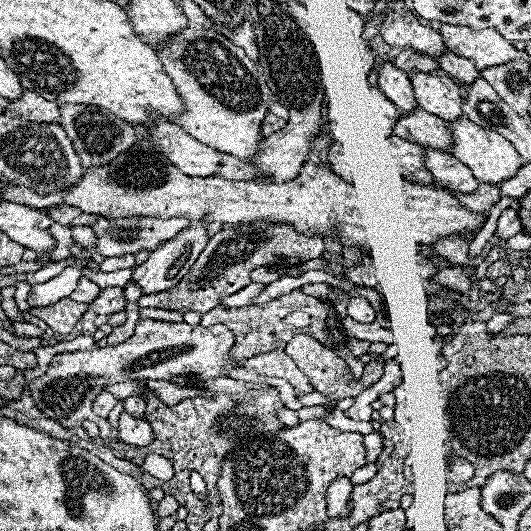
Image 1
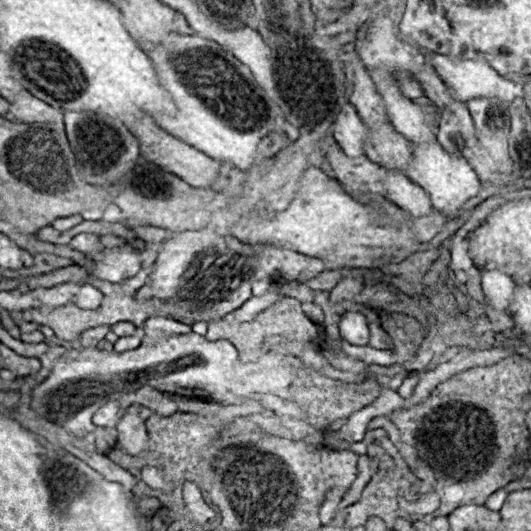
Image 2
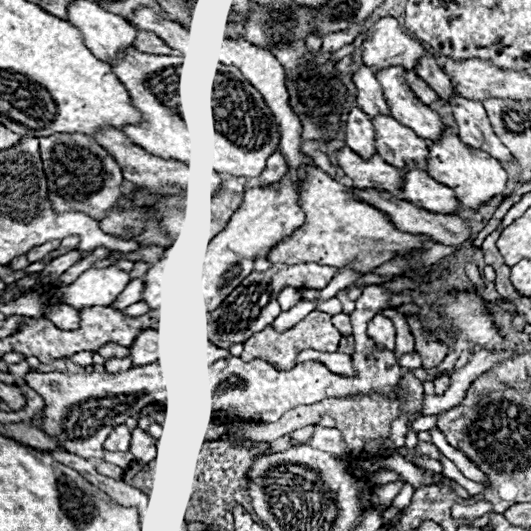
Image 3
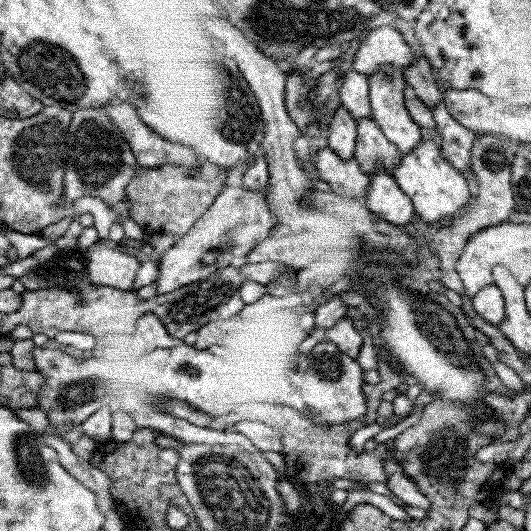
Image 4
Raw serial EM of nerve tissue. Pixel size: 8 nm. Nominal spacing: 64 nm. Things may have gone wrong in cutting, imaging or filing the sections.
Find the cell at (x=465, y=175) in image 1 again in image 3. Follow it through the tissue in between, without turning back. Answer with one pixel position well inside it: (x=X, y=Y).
(x=424, y=193)

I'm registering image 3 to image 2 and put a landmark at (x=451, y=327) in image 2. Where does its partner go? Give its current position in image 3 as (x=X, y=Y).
(x=477, y=324)

